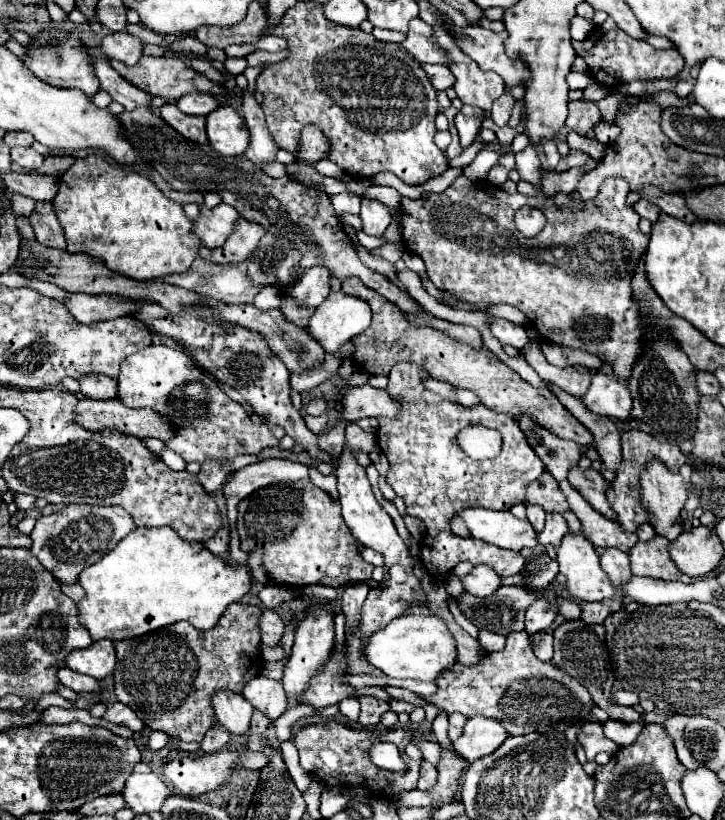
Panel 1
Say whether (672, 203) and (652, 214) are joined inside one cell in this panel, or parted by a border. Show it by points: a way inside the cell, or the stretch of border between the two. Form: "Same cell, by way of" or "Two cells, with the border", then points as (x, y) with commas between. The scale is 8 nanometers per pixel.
Two cells, with the border (633, 207), (633, 204), (636, 204), (639, 200), (647, 199), (649, 202), (656, 204), (662, 211)

